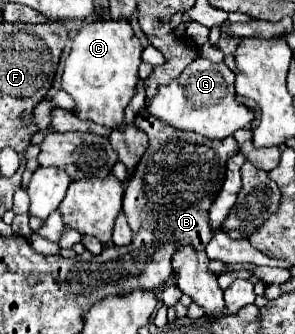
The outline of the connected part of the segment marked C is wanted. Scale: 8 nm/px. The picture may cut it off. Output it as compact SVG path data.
M128 18L98 20L78 32L62 76L62 90L74 98L78 118L104 124L112 130L124 122L124 108L136 92L142 50L144 46L134 34Z

